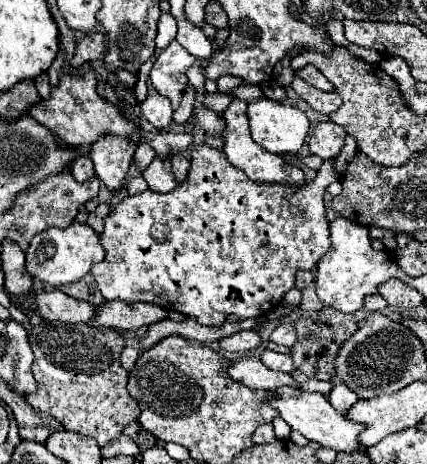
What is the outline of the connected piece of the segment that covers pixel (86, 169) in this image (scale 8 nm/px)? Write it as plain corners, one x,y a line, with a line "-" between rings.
78,156
76,162
72,164
72,176
78,180
78,182
86,182
94,176
94,164
88,156

